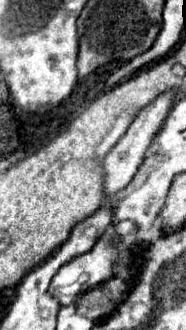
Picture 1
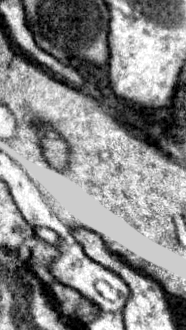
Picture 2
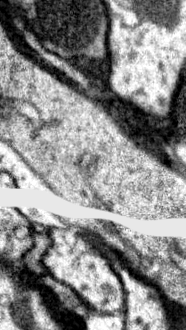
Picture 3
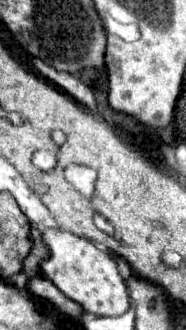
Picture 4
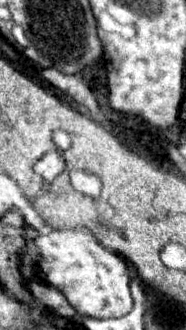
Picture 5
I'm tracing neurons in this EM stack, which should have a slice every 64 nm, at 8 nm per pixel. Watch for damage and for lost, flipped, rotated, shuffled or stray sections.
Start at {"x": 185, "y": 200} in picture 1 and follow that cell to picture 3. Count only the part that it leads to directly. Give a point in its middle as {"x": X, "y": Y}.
{"x": 9, "y": 233}

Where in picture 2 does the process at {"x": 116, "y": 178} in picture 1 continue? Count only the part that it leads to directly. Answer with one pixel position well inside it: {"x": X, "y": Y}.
{"x": 55, "y": 149}

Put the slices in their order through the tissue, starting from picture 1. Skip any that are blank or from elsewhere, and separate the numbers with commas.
1, 2, 3, 4, 5

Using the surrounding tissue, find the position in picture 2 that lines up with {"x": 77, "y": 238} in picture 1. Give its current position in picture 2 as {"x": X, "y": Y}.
{"x": 103, "y": 246}

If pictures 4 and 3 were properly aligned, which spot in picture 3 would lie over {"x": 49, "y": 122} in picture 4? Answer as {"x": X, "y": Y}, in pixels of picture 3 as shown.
{"x": 48, "y": 110}

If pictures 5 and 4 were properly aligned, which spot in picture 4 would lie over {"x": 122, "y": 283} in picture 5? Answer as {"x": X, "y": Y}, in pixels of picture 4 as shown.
{"x": 117, "y": 284}

